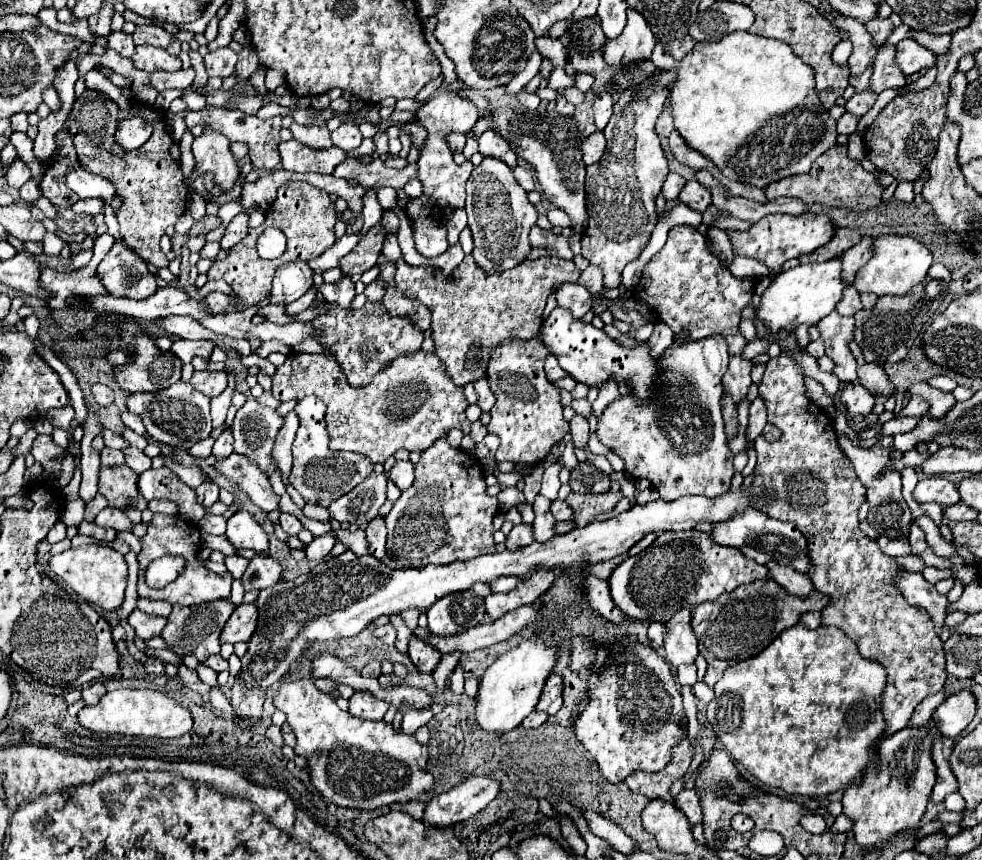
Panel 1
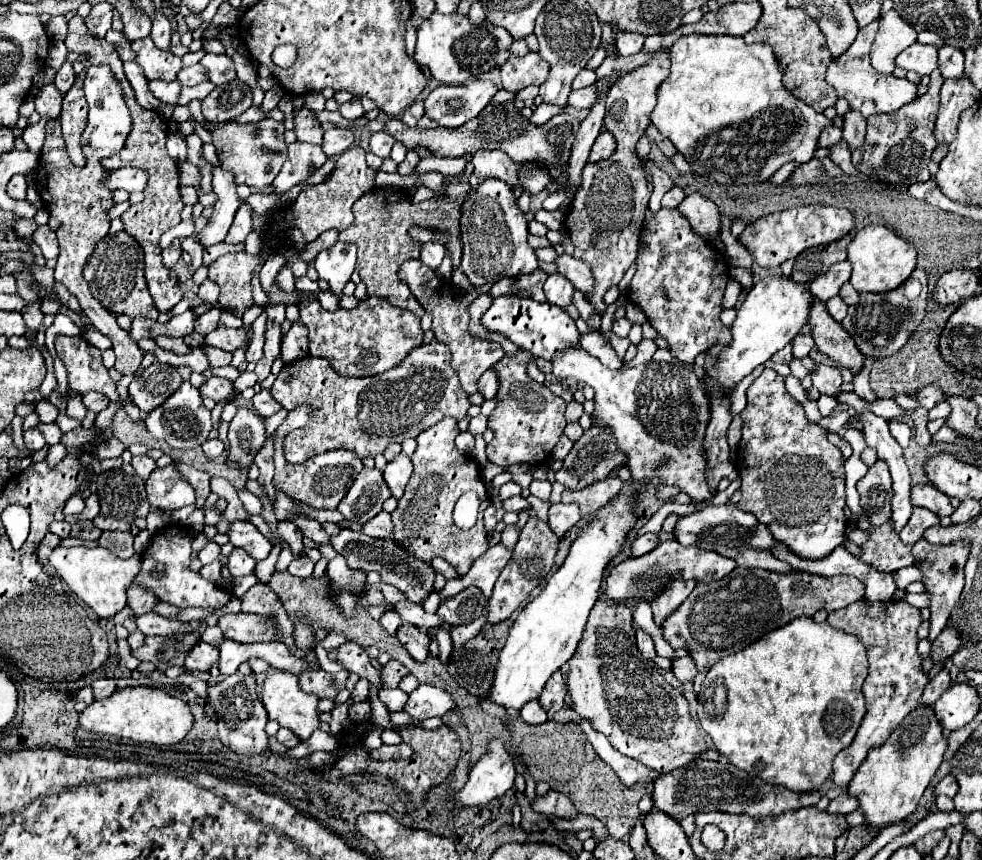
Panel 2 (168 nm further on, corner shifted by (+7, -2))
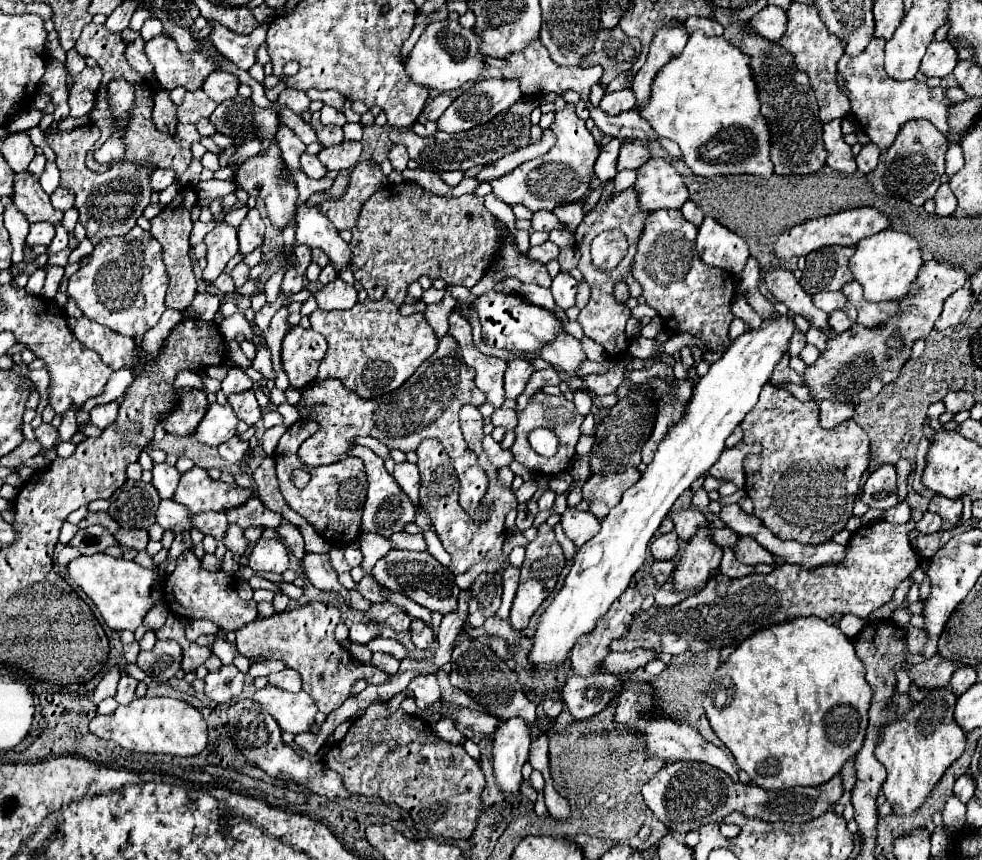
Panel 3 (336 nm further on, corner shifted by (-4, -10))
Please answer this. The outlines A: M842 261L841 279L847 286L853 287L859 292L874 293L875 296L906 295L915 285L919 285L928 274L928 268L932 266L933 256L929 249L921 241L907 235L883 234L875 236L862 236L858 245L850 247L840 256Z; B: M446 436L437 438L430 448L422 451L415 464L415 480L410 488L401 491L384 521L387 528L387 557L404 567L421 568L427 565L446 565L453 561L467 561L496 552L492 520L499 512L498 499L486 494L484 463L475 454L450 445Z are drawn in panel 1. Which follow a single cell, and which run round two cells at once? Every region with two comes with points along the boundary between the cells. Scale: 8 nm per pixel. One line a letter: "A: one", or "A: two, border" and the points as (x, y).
A: two, border (872, 239), (870, 243), (872, 256), (855, 273), (853, 284)
B: one

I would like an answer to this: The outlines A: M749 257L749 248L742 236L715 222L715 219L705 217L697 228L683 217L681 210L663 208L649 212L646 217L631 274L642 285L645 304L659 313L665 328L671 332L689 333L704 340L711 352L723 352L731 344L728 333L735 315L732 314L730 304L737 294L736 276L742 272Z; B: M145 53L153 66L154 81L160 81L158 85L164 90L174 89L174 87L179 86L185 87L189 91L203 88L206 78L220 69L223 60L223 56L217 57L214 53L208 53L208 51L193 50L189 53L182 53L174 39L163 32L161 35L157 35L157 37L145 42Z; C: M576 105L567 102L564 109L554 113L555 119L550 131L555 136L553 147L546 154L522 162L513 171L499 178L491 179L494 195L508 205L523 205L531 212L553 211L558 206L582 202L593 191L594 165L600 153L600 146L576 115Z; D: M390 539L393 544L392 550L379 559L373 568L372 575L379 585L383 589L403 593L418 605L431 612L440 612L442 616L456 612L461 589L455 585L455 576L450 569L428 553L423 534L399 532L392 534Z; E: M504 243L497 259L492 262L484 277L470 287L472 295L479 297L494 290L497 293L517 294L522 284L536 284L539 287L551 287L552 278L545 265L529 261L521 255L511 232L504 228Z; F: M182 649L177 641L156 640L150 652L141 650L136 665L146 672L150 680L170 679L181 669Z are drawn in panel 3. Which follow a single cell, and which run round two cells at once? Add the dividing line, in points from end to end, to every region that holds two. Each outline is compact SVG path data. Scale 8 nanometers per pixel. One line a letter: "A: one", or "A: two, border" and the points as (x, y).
A: two, border (698, 228), (695, 248), (699, 258), (703, 262), (722, 268), (735, 276)
B: one
C: one
D: two, border (392, 548), (414, 551), (427, 550)
E: two, border (522, 283), (517, 278), (508, 276), (501, 280), (493, 289)
F: one

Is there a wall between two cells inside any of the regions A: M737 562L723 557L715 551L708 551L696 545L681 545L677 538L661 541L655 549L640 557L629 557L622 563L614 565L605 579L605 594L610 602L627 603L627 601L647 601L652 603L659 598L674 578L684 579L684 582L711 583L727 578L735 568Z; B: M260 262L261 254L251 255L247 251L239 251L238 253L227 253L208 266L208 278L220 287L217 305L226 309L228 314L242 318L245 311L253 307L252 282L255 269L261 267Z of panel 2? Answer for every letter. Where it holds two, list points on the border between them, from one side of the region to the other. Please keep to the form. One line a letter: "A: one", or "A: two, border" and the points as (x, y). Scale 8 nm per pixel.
A: one
B: one

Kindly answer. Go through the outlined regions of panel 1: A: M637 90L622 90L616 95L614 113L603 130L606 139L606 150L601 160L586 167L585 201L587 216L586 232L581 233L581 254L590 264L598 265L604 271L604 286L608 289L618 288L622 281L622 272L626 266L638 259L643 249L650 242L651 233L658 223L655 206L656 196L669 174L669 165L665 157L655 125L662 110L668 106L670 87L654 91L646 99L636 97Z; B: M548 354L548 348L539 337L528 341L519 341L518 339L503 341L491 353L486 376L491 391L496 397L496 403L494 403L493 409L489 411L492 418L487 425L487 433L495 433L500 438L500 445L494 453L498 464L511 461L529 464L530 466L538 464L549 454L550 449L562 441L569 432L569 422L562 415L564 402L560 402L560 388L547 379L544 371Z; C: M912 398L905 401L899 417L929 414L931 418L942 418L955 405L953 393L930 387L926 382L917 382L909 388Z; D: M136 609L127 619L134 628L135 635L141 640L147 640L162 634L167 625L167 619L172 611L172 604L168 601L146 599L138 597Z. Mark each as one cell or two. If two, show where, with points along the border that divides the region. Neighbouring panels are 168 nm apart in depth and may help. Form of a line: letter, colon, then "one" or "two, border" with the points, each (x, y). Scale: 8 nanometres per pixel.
A: one
B: one
C: two, border (912, 396), (923, 396), (929, 402), (928, 411)
D: two, border (136, 608), (151, 614), (165, 618)

